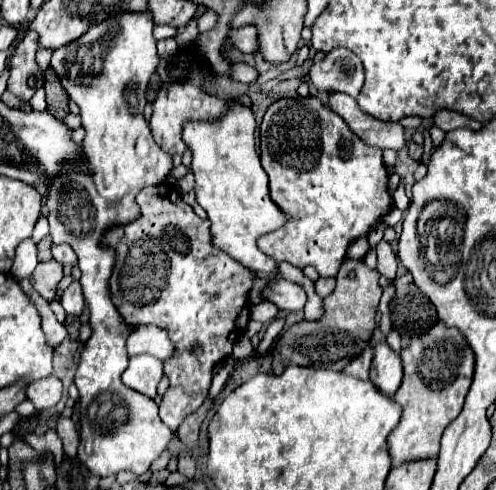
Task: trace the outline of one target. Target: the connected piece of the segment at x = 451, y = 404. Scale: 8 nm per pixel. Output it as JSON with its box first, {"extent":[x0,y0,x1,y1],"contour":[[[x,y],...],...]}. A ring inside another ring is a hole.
{"extent":[388,322,474,468],"contour":[[[442,322],[428,334],[412,338],[410,346],[400,352],[400,358],[404,364],[404,380],[394,400],[402,406],[402,418],[388,436],[392,468],[438,456],[440,436],[460,414],[474,372],[474,354],[470,354],[470,348],[462,342],[460,330],[444,328]]]}

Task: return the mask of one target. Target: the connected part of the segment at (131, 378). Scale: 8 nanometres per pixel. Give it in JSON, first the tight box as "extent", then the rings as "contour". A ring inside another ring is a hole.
{"extent":[122,356,162,398],"contour":[[[132,356],[122,374],[122,382],[148,398],[156,398],[156,386],[162,380],[162,362],[152,356]]]}

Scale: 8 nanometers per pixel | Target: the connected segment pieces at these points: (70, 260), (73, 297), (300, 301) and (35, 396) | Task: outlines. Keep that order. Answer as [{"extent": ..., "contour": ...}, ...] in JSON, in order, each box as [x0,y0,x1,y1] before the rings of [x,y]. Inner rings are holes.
[{"extent":[52,244,78,268],"contour":[[[66,244],[52,246],[52,256],[54,256],[54,260],[56,260],[56,262],[60,262],[62,266],[70,266],[70,268],[74,268],[74,266],[78,264],[74,250],[72,250],[72,248],[68,248]]]},{"extent":[62,282,84,316],"contour":[[[72,282],[64,296],[62,296],[62,306],[66,310],[66,314],[72,314],[72,316],[80,316],[82,310],[84,310],[84,298],[82,298],[82,288],[78,282]]]},{"extent":[264,280,306,312],"contour":[[[278,280],[274,284],[268,284],[268,288],[264,288],[264,298],[274,302],[280,310],[286,312],[298,312],[306,304],[304,288],[288,280]]]},{"extent":[26,376,62,410],"contour":[[[56,376],[36,380],[28,386],[26,396],[36,406],[36,410],[54,408],[58,404],[58,400],[62,398],[62,382]]]}]

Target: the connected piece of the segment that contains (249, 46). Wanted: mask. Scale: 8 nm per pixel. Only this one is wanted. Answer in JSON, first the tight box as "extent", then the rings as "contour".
{"extent":[230,24,258,52],"contour":[[[248,24],[240,28],[232,28],[230,38],[234,38],[234,48],[240,52],[256,52],[258,50],[258,28]]]}

